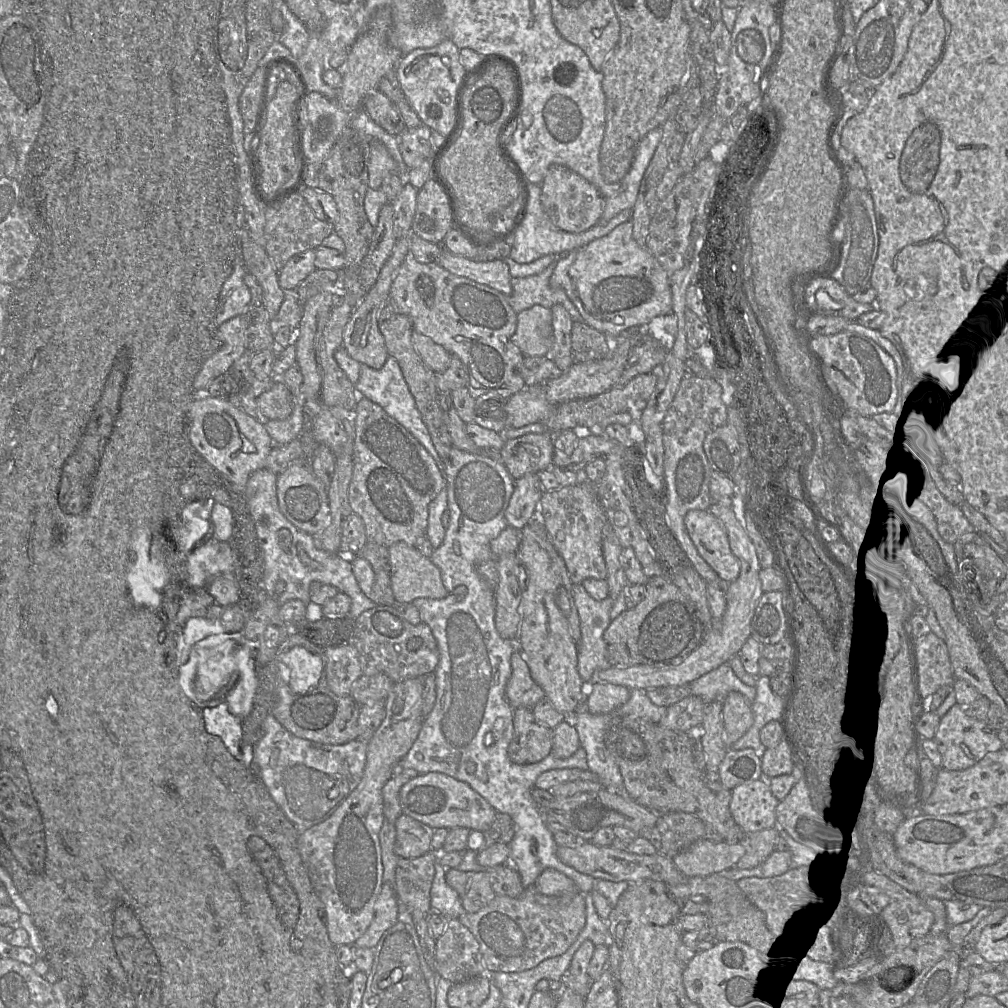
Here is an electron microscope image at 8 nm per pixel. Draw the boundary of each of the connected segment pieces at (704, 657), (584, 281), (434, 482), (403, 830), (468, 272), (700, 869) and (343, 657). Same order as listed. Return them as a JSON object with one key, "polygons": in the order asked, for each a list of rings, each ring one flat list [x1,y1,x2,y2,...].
{"polygons":[[[737,488,736,494,732,499,712,502,708,510,723,522,730,548,740,563,738,578,726,586,726,610,721,620,713,618,710,629,706,631,700,645,679,665,650,666,640,664,633,666,608,666,599,669,593,681,622,685,630,690,689,685,695,679,720,665,729,664,731,658,739,655,743,645,751,637,751,621,758,602,764,594,759,579,759,572,762,568,758,561,755,546,743,525,743,518,745,518,744,497,738,496]],[[631,221,616,226,607,235,562,256,551,275,550,286,562,288,578,309,583,322,605,333,612,341,636,330,634,327,646,327,653,318,672,312,669,276,645,245,635,241]],[[360,397,353,414,353,476,349,486,349,503,353,513,362,518,369,543,389,548,394,543,404,542,416,547,418,540,426,536,428,506,446,486,443,472,420,442,380,405]],[[402,813,395,823,394,852,400,858,416,858,431,850,434,829]],[[443,249,437,262,452,274,487,285,507,297,512,293,509,266,503,260,469,259]],[[702,838,679,852,672,860,686,877,708,876,736,867,745,852,744,842,713,842]],[[351,644,327,648,323,657,329,689,337,696,350,695,352,685,363,675,357,649]]]}

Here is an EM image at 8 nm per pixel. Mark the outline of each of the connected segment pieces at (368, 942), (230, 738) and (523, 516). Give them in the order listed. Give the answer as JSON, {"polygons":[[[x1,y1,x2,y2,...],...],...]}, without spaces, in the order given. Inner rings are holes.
{"polygons":[[[384,882,374,904,374,918,354,947,373,949,383,933,398,921,398,899,393,884]],[[214,700,208,704,204,702,202,717,208,733,218,736,229,752,236,758,240,755,242,742,241,723,244,719,234,716,228,711,228,705,220,702,214,704]],[[528,473,515,480,505,518,509,526,521,529,538,515,539,500,543,493,538,473]]]}

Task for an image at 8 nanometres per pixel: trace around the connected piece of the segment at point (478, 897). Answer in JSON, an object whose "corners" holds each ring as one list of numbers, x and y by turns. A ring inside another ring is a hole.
{"corners":[[447,869,446,882,458,893,466,913,478,912,496,896,491,887,489,869,480,872]]}

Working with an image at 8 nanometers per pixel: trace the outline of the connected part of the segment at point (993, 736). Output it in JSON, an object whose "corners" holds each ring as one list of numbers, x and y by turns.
{"corners":[[955,704,940,719,934,741,942,756,942,768,952,771,967,769,979,762,987,753,1004,747,997,731,987,722,968,716,960,704]]}

